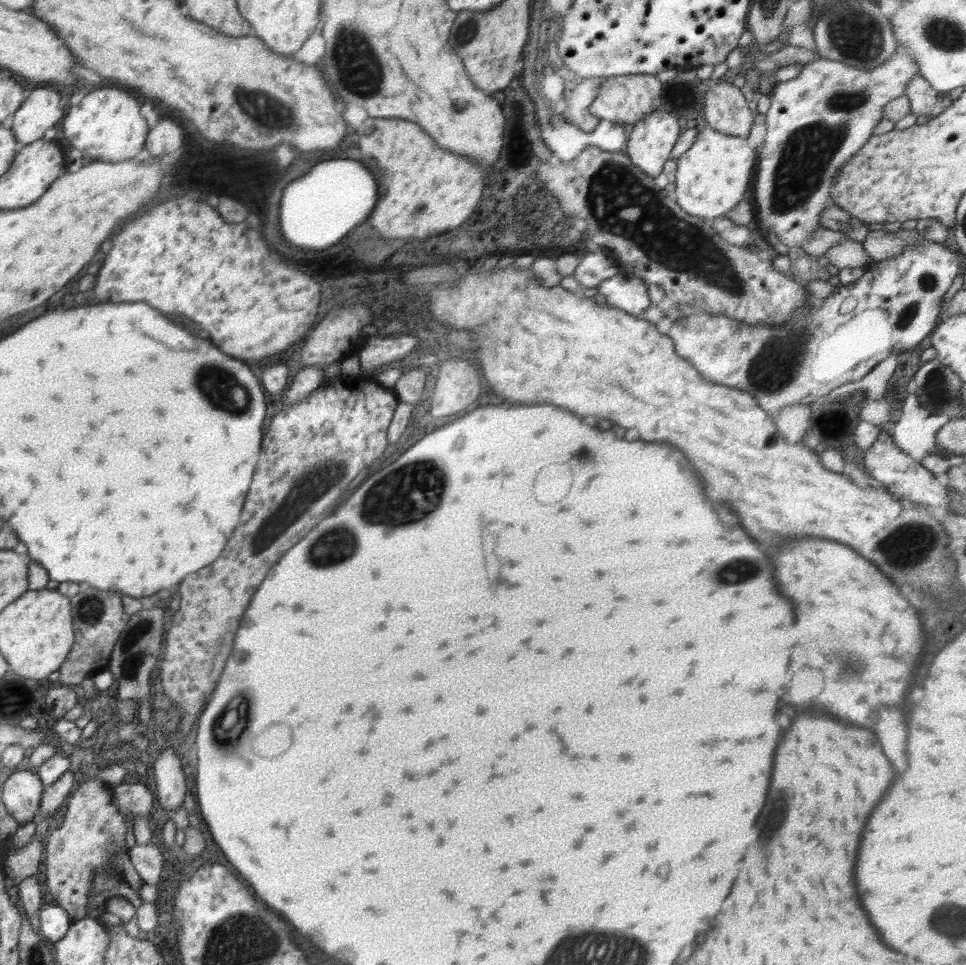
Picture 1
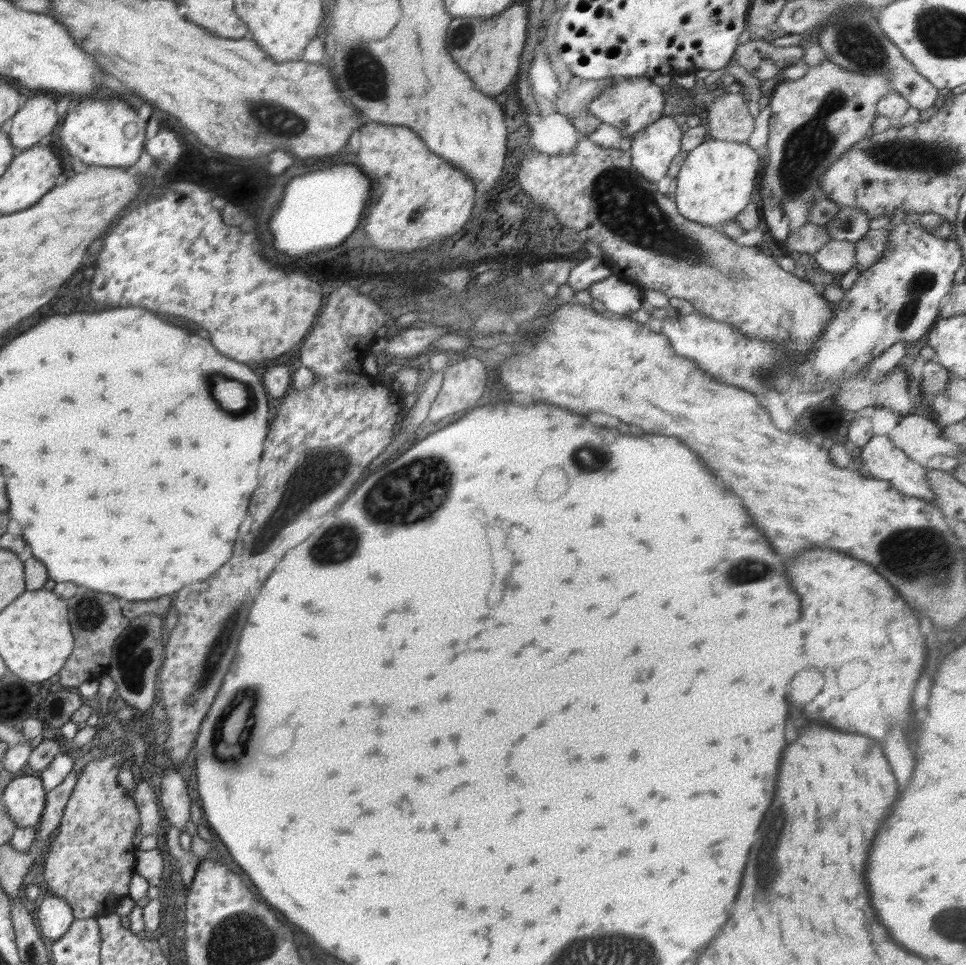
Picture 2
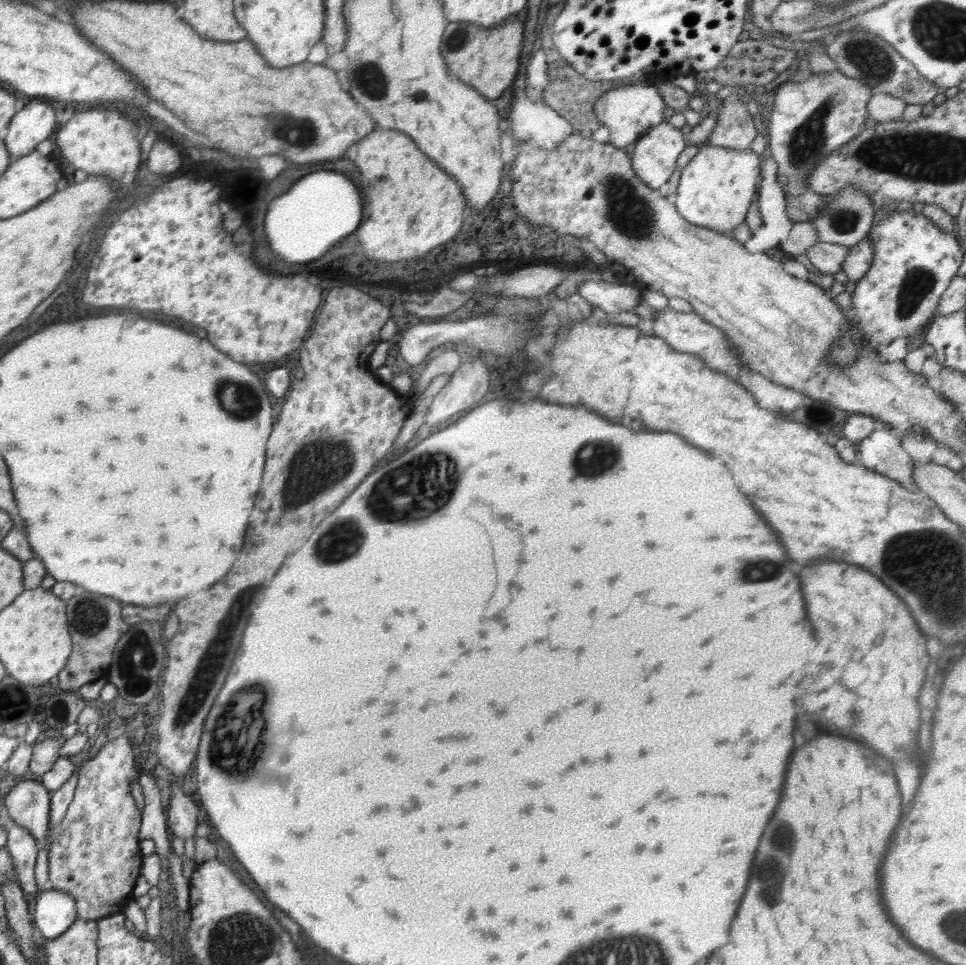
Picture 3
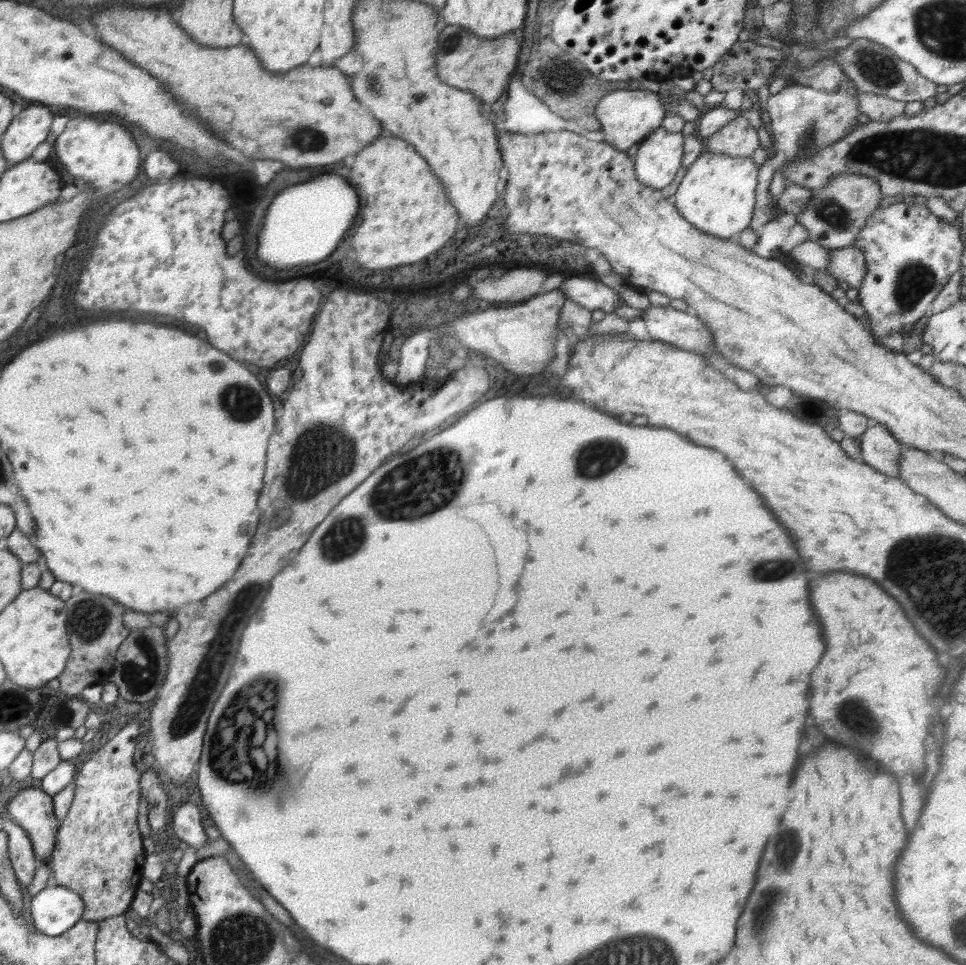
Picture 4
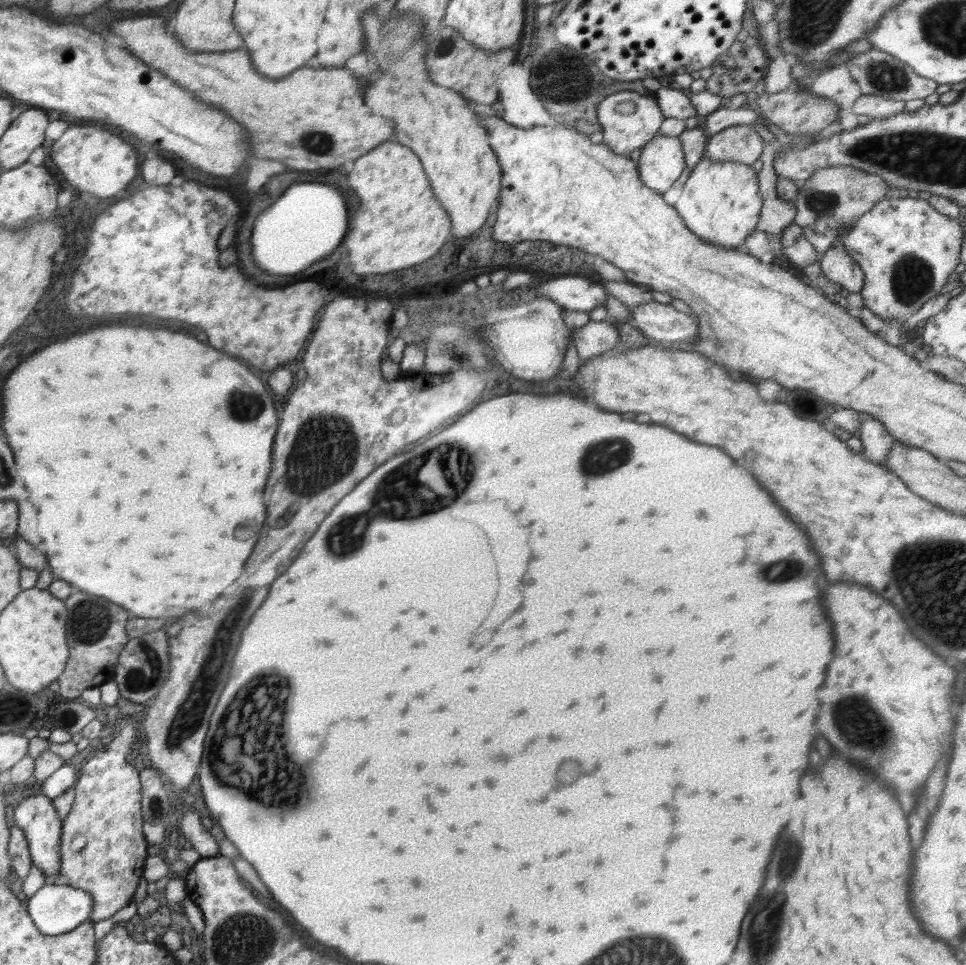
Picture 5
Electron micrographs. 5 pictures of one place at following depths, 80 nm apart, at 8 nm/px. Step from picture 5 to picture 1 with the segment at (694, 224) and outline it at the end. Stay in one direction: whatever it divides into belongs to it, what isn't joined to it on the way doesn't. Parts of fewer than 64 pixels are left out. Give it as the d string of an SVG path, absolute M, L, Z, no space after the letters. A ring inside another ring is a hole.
M702 116L694 125L698 129L698 139L677 158L673 197L686 214L711 222L717 216L725 216L740 200L746 199L743 194L748 192L749 178L754 174L758 153L754 146L750 148L747 137L714 132Z

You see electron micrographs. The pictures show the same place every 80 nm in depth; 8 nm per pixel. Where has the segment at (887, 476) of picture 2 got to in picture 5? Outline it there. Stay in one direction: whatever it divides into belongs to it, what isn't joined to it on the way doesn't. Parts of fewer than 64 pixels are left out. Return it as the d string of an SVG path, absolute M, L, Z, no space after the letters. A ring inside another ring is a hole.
M865 415L856 436L861 440L862 453L870 462L884 464L895 443L895 439L886 430L879 420Z

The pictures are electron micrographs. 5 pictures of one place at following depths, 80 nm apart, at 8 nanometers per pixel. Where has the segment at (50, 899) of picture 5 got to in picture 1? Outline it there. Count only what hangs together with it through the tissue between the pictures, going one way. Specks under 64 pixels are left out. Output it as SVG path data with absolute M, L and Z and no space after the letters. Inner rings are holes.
M55 901L43 905L37 917L42 936L46 936L46 939L54 944L68 932L72 922L66 909Z

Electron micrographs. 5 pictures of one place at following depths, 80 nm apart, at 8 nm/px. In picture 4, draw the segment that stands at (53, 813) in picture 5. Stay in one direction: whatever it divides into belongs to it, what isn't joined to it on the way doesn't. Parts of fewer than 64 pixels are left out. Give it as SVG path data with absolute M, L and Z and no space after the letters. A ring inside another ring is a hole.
M26 787L17 792L6 808L10 820L28 833L38 864L49 864L61 826L56 817L53 796L42 788Z

